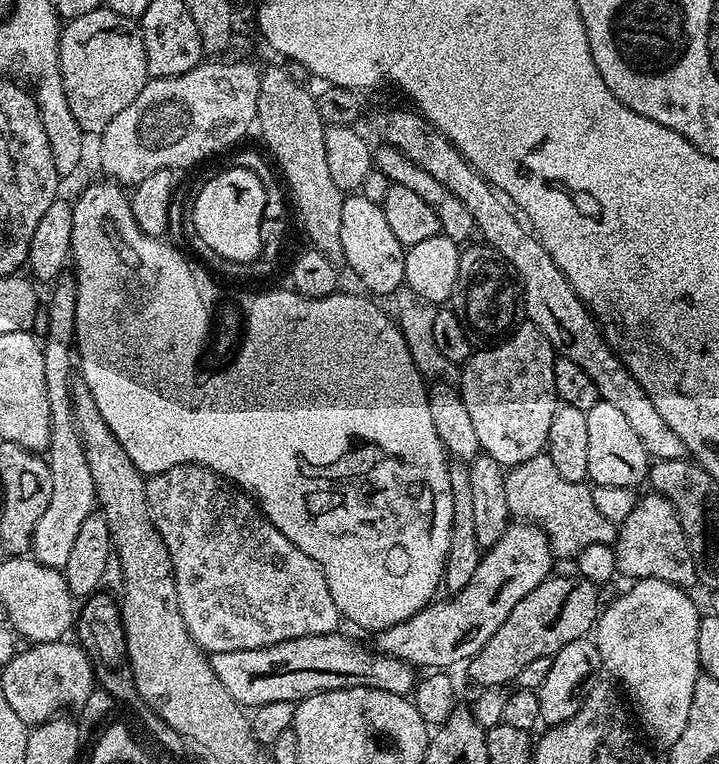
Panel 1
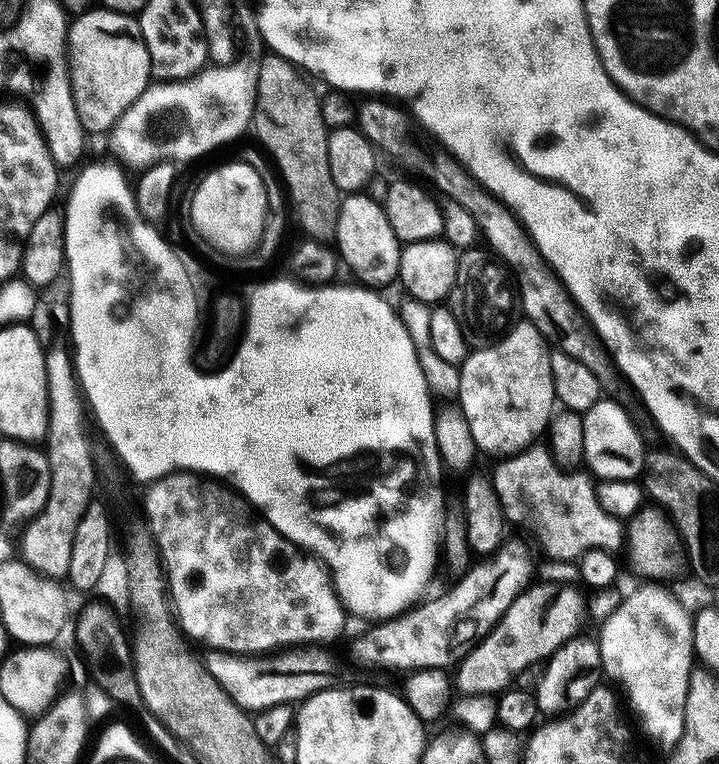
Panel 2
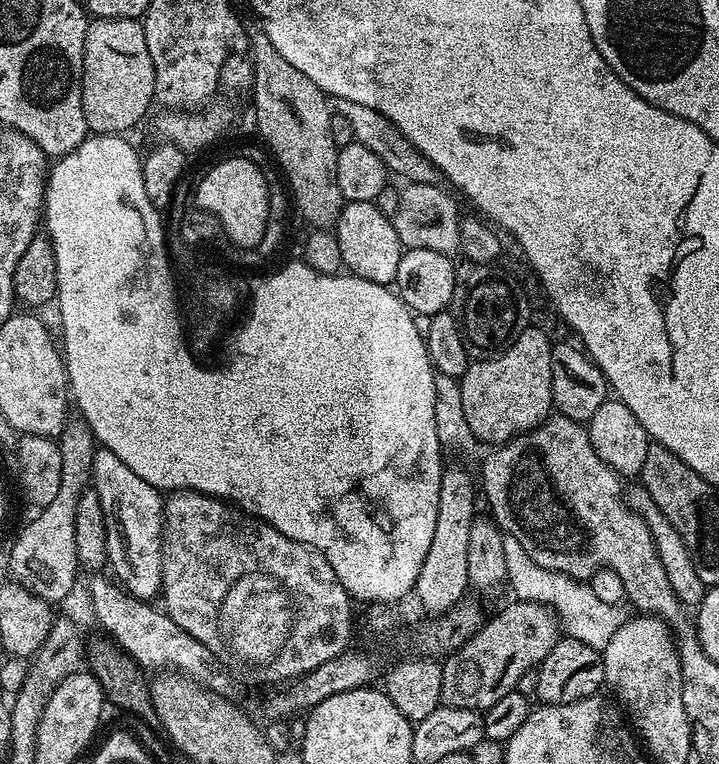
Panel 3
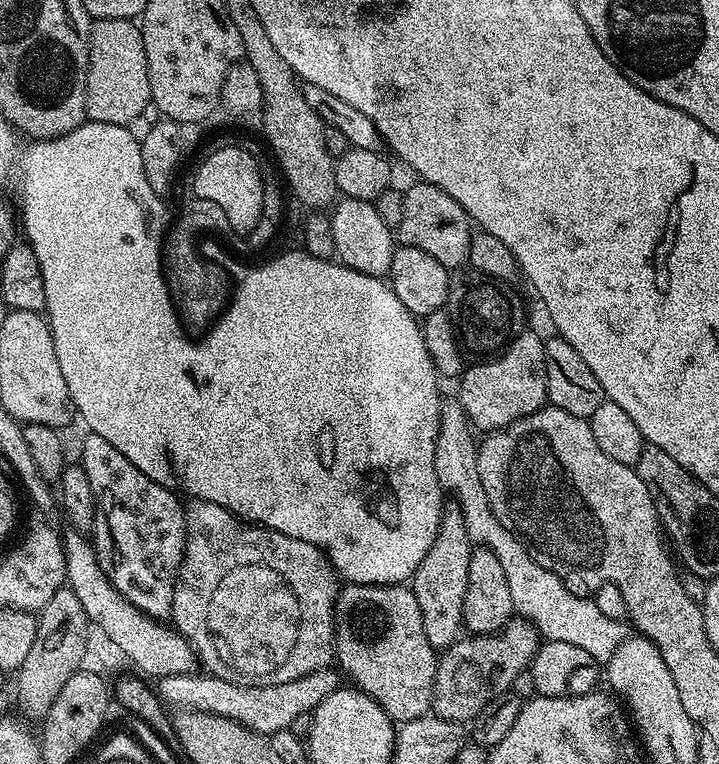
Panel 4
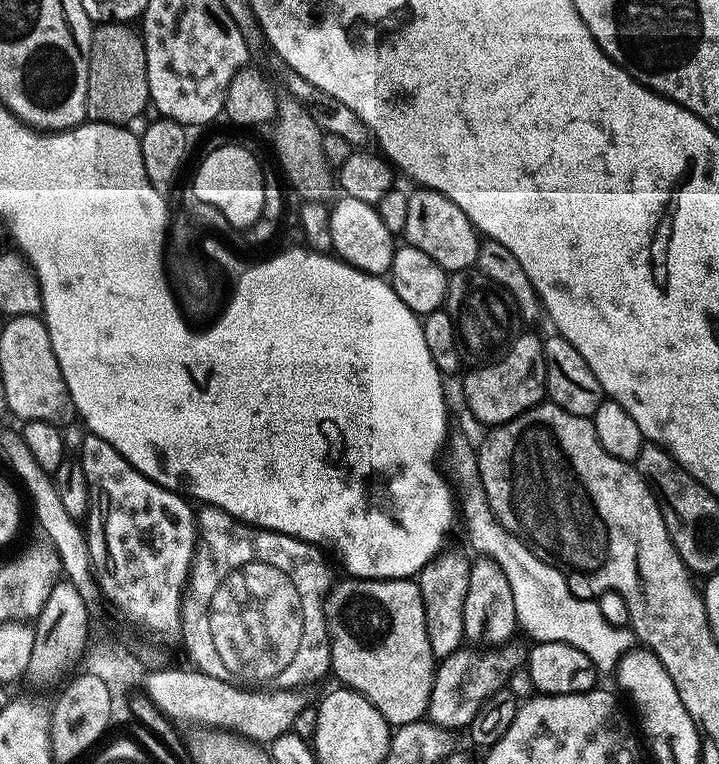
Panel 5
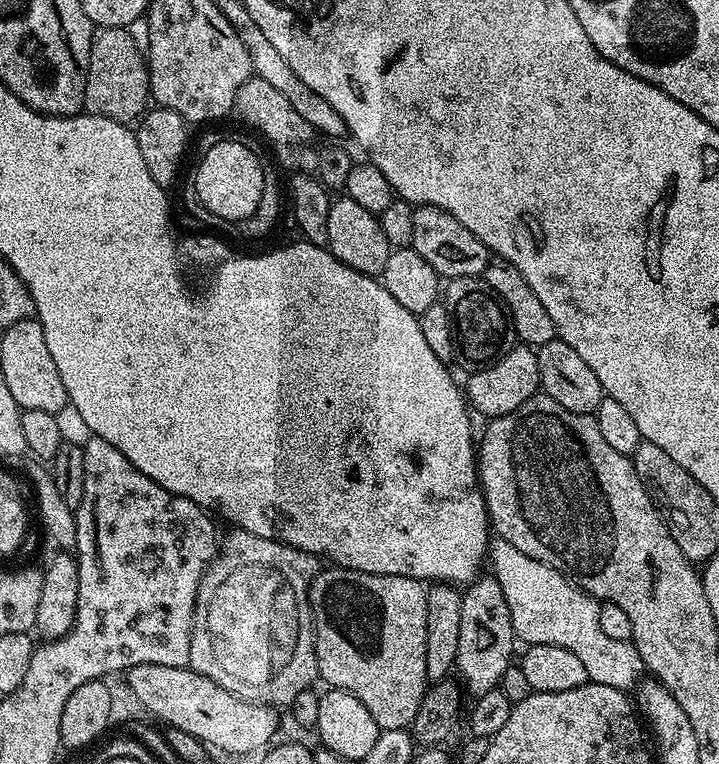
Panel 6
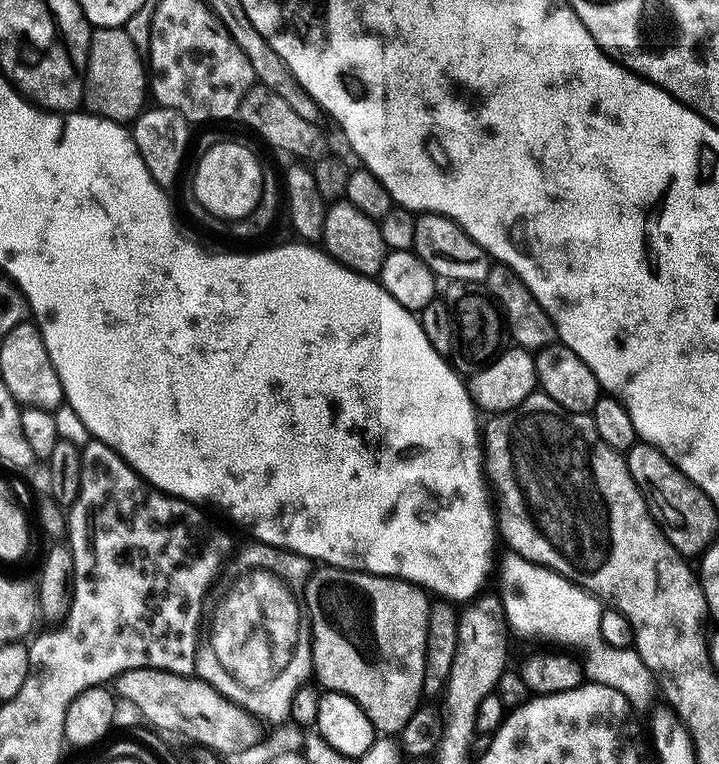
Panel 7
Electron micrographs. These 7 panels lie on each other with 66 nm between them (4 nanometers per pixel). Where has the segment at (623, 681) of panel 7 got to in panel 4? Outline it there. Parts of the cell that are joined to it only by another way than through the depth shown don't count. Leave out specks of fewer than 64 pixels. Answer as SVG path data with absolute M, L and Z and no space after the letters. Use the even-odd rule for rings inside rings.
M445 399L440 406L440 426L434 446L434 470L438 474L441 489L449 493L452 491L456 495L456 502L460 513L466 518L466 530L473 545L490 549L494 558L498 558L502 571L506 574L506 583L510 585L510 598L517 617L531 621L545 641L570 642L570 646L586 650L593 661L607 662L614 650L618 650L620 644L628 639L629 625L606 618L606 614L598 610L595 599L575 596L557 573L534 562L524 543L513 532L506 530L502 522L498 522L498 514L494 514L490 498L486 498L486 489L482 486L482 477L478 475L478 440L472 435L474 429L459 399Z

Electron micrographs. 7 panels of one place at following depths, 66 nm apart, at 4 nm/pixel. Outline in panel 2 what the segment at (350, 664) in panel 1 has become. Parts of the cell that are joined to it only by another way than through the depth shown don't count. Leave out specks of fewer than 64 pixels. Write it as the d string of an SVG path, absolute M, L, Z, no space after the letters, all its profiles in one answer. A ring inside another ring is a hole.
M308 648L289 652L292 653L280 660L280 672L263 672L259 662L256 661L259 659L245 658L240 654L215 650L205 651L202 663L205 670L218 682L218 686L226 690L228 697L238 707L249 714L255 714L279 704L295 705L297 702L307 700L309 696L313 696L323 688L329 687L328 656L324 653L327 651Z

